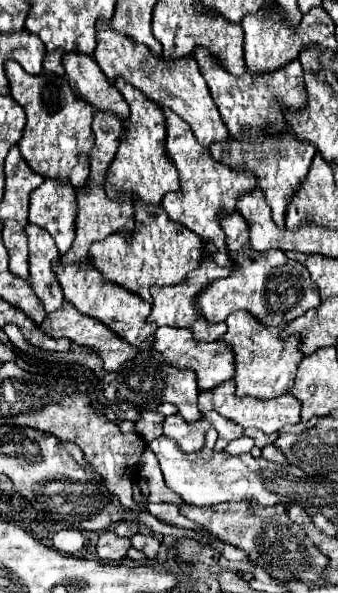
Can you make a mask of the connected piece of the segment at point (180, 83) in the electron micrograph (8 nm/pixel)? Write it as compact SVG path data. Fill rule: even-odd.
M111 28L97 32L97 46L93 56L101 70L107 74L107 78L113 80L115 76L123 76L129 84L139 88L147 98L151 98L159 106L171 106L171 110L191 126L199 144L209 146L213 142L227 140L227 126L221 120L219 110L215 108L215 102L209 94L207 82L201 76L195 58L181 58L179 62L155 58L151 50L147 50L147 46L139 46L139 42L131 42L127 34L119 34Z

